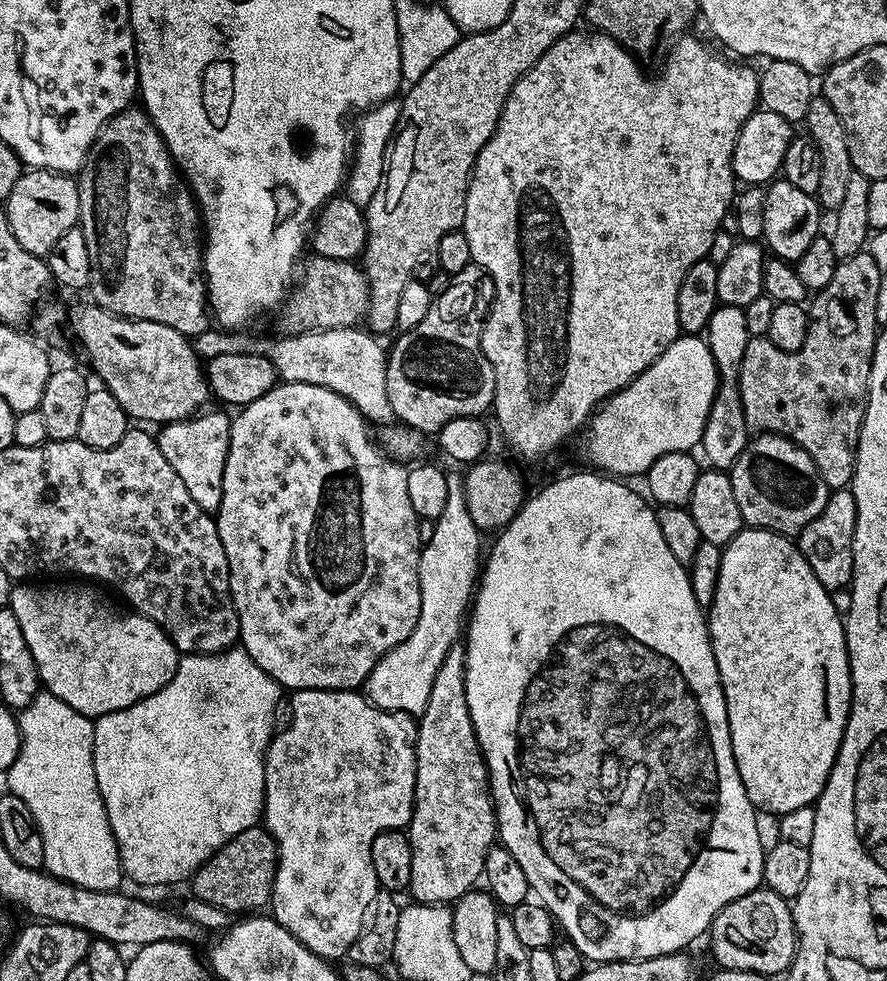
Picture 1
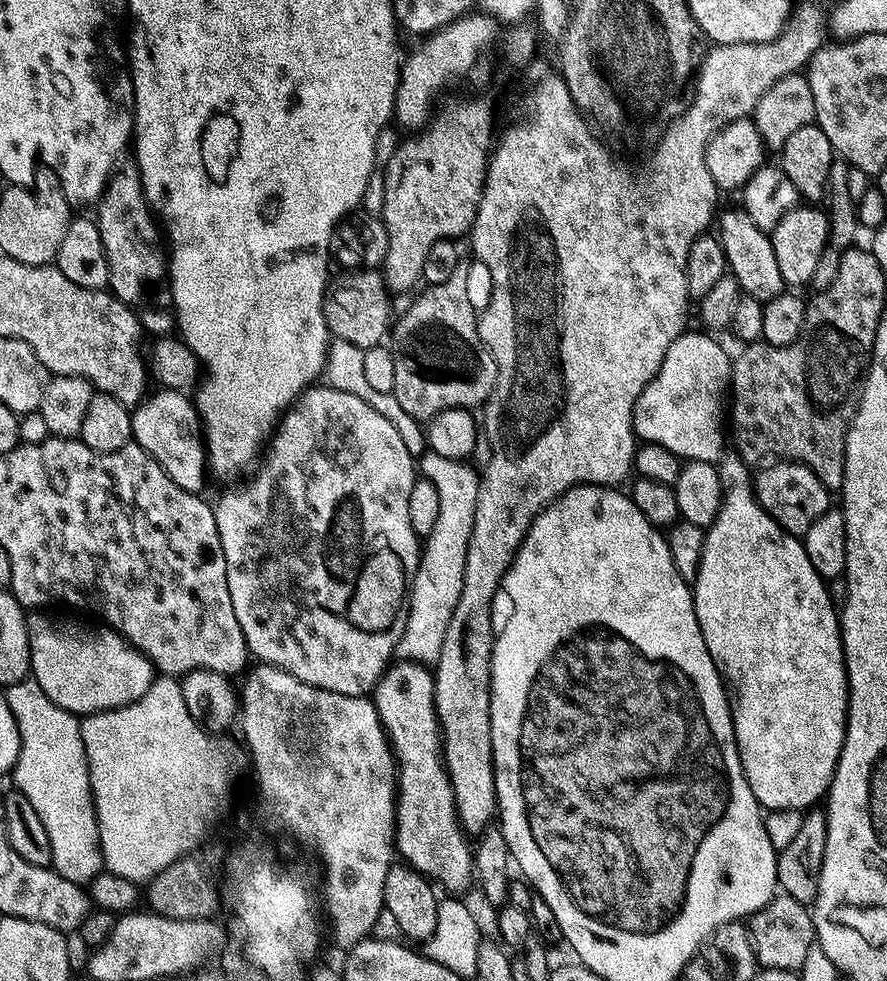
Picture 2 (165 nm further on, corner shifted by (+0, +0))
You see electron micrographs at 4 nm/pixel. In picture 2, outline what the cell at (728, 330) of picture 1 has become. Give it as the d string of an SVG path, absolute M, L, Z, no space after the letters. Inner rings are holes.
M728 450L720 457L718 467L722 482L722 506L704 534L702 562L692 588L692 605L698 618L698 626L702 630L702 638L706 642L706 650L710 650L710 658L714 658L716 669L720 671L720 678L730 693L732 725L738 754L742 770L746 774L746 782L754 798L764 810L774 808L808 810L832 785L832 775L836 772L836 763L844 745L844 730L848 726L848 671L844 669L844 646L840 638L838 612L828 597L828 586L824 577L818 574L818 570L814 570L806 554L803 539L791 536L758 502L753 480L754 472L749 464L735 450Z

